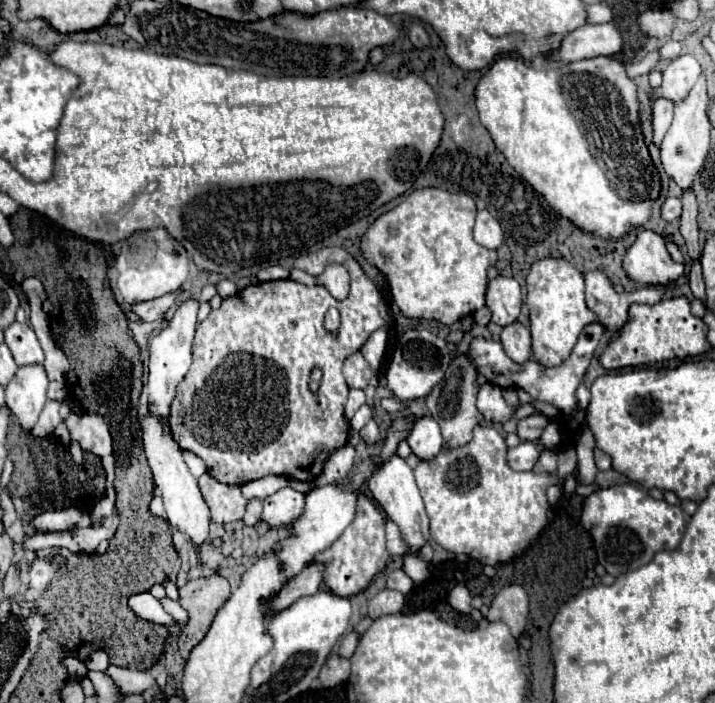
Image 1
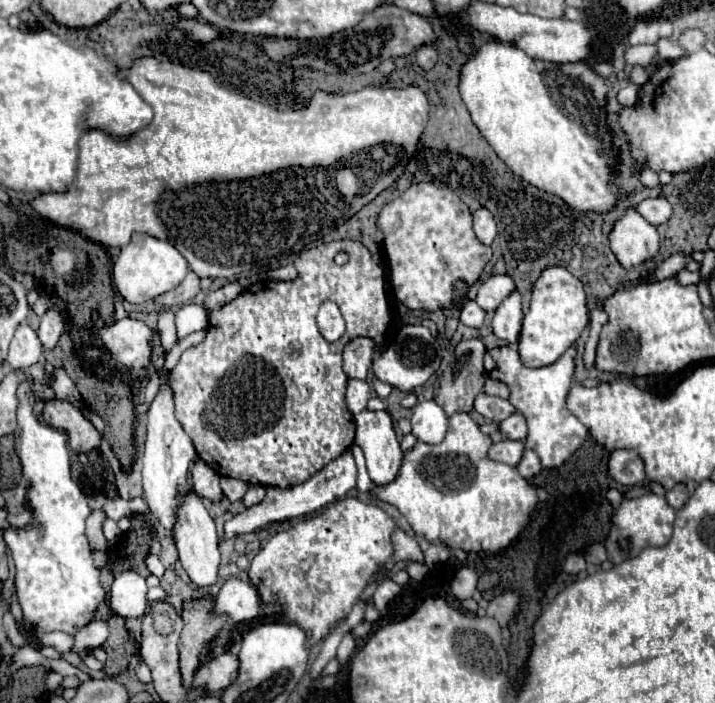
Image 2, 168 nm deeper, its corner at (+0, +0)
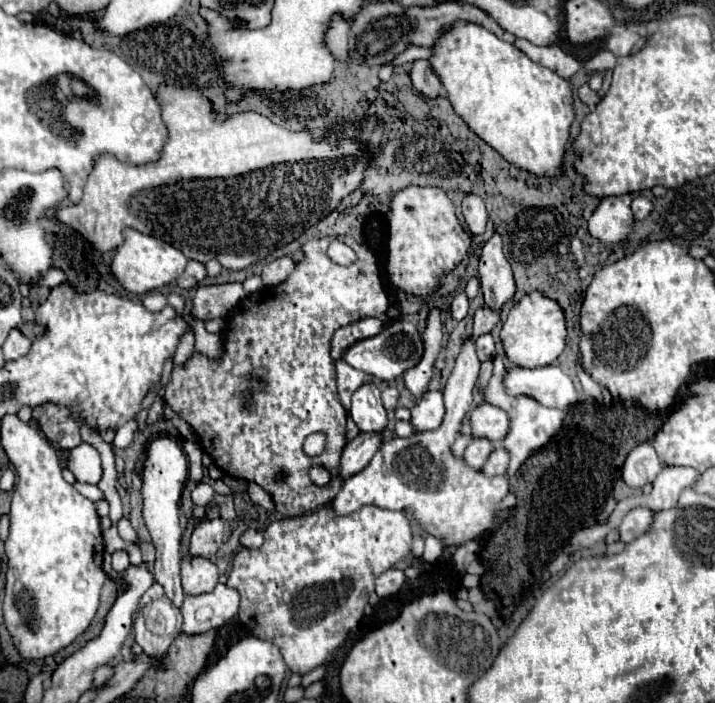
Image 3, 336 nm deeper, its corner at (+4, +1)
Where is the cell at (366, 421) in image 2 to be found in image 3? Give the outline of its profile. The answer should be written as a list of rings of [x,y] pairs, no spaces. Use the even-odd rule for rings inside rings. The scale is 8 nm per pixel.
[[[363,383],[351,395],[353,421],[361,431],[385,431],[387,429],[387,411],[381,403],[381,389],[375,383]]]

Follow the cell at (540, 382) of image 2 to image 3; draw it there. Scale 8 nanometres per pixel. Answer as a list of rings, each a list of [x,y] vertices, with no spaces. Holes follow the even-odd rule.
[[[495,357],[495,369],[493,369],[493,375],[489,379],[489,383],[485,385],[483,389],[483,397],[487,403],[503,409],[507,415],[509,415],[509,435],[503,439],[503,445],[505,445],[505,451],[509,453],[509,471],[507,471],[507,477],[513,477],[519,469],[519,465],[537,449],[541,449],[543,445],[547,445],[547,441],[563,427],[563,419],[565,419],[565,411],[559,411],[559,409],[551,409],[551,407],[543,407],[539,405],[535,399],[531,397],[511,397],[505,393],[503,389],[503,375],[507,371],[507,365],[505,365],[505,357]]]

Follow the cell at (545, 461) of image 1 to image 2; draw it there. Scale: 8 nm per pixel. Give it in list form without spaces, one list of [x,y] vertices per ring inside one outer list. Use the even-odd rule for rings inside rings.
[[[525,452],[525,456],[521,458],[521,462],[517,464],[517,470],[521,476],[525,478],[533,478],[541,472],[541,460],[537,460],[537,454],[535,452]]]

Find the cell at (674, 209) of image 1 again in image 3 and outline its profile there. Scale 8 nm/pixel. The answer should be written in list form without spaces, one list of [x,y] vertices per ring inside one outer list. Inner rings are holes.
[[[635,195],[633,197],[631,211],[633,211],[635,219],[645,219],[651,213],[651,209],[653,209],[653,203],[647,197],[643,197],[643,195]]]

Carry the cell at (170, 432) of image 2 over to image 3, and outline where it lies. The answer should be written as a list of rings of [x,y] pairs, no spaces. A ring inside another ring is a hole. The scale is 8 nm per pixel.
[[[157,437],[149,443],[145,469],[143,469],[143,517],[145,525],[151,533],[151,539],[157,547],[157,559],[153,567],[155,581],[163,585],[165,595],[171,599],[175,607],[183,603],[183,587],[179,575],[181,563],[181,535],[183,529],[179,525],[179,501],[181,489],[187,479],[187,455],[181,447],[181,437]]]

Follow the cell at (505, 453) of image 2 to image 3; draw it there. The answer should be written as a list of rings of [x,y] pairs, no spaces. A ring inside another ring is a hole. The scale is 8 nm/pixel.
[[[473,439],[463,453],[463,461],[473,469],[481,469],[491,451],[493,451],[493,443],[489,439]]]

